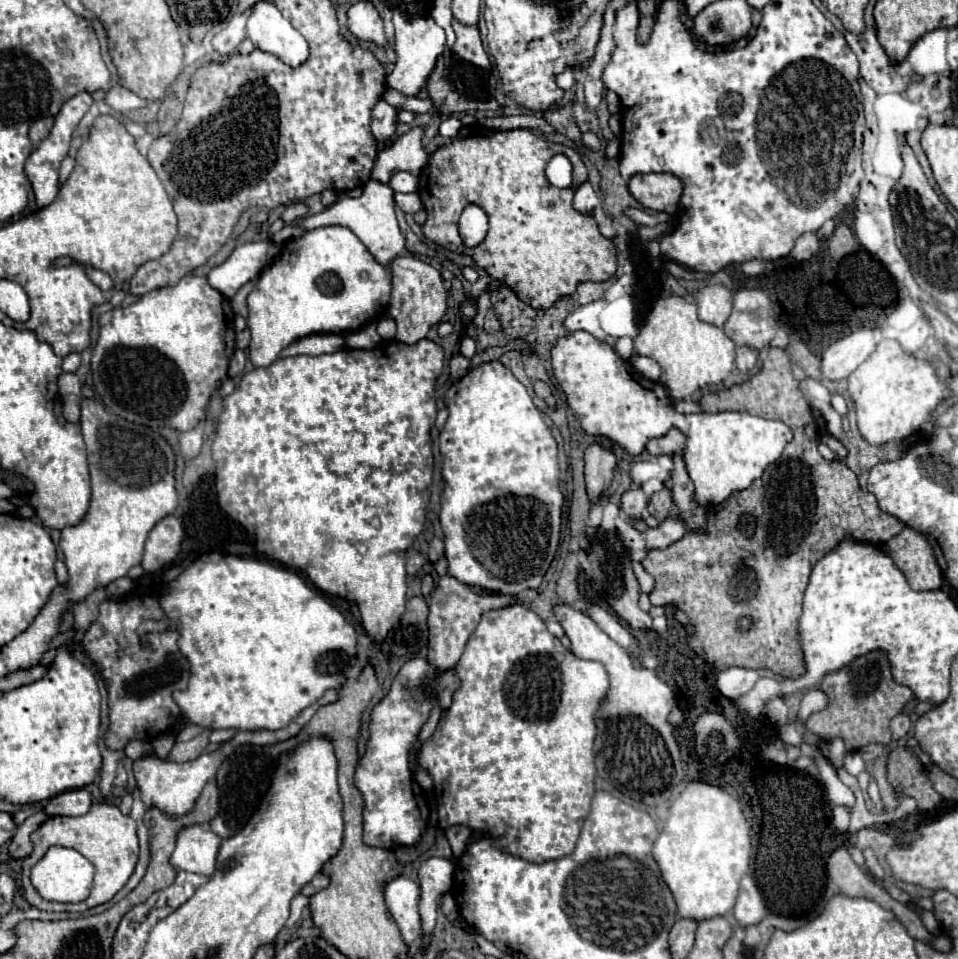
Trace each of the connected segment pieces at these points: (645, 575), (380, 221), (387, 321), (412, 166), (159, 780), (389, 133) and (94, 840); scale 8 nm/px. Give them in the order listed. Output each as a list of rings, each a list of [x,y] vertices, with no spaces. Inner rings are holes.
[[[634,563],[634,573],[636,573],[636,579],[640,581],[640,591],[650,595],[654,589],[654,577],[642,567],[642,563]]]
[[[364,185],[362,190],[360,197],[338,199],[332,207],[324,209],[322,213],[308,215],[296,223],[286,225],[282,231],[278,231],[276,235],[270,237],[272,243],[286,243],[286,241],[300,237],[302,233],[318,229],[318,227],[340,225],[340,227],[348,227],[368,247],[368,251],[374,255],[374,259],[380,265],[388,265],[394,257],[398,257],[404,251],[404,235],[400,233],[398,221],[394,215],[394,191],[388,185]]]
[[[382,317],[380,321],[378,321],[378,325],[376,325],[376,331],[378,331],[378,335],[382,337],[382,339],[394,339],[394,335],[396,335],[396,323],[392,321],[392,317]]]
[[[414,127],[402,137],[398,137],[386,151],[380,151],[372,169],[372,179],[380,183],[388,183],[390,177],[398,171],[420,175],[422,167],[428,161],[428,155],[424,153],[420,141],[422,135],[424,131],[420,127]]]
[[[227,742],[220,749],[202,753],[196,760],[190,761],[190,763],[182,763],[182,765],[170,763],[170,761],[162,761],[156,755],[148,755],[148,757],[136,759],[134,761],[134,777],[136,777],[136,783],[140,787],[142,801],[148,807],[158,807],[162,813],[166,813],[170,817],[188,815],[194,809],[196,799],[200,797],[204,785],[210,779],[216,777],[219,767],[233,751],[234,746]]]
[[[380,99],[372,107],[372,125],[370,127],[378,141],[390,141],[394,137],[394,131],[396,131],[394,115],[396,115],[396,109],[392,105],[388,105],[384,99]]]
[[[96,803],[92,805],[92,809],[86,815],[80,817],[50,817],[46,819],[34,833],[32,833],[32,843],[34,843],[34,851],[30,857],[26,857],[22,861],[22,885],[24,885],[24,897],[28,899],[30,905],[42,909],[42,911],[88,911],[100,903],[110,901],[130,879],[130,875],[134,873],[134,867],[138,863],[138,835],[136,835],[136,823],[122,815],[120,809],[116,805],[106,805],[106,803]],[[54,845],[60,847],[72,847],[76,851],[80,851],[84,857],[88,857],[94,867],[96,867],[96,875],[94,875],[94,887],[92,893],[86,901],[80,903],[52,903],[42,899],[36,889],[30,883],[30,869],[36,865],[36,861],[40,861],[46,851]]]

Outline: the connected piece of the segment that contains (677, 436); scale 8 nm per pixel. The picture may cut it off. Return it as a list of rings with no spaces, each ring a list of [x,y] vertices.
[[[672,427],[664,437],[658,437],[658,439],[652,439],[648,441],[646,449],[652,453],[652,455],[674,455],[674,453],[680,453],[686,445],[686,437],[676,429]]]

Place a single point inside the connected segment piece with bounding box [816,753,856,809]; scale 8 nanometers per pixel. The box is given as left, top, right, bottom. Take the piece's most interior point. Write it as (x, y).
(838, 792)

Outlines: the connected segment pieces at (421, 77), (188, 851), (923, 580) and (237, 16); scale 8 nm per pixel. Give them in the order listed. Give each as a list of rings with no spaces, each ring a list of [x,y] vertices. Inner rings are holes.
[[[394,1],[394,15],[392,15],[394,31],[396,31],[396,55],[398,61],[394,65],[392,75],[388,77],[388,87],[400,91],[404,97],[416,97],[420,91],[426,89],[428,77],[436,67],[438,57],[446,45],[446,33],[436,21],[426,13],[408,13],[404,1]]]
[[[192,825],[180,831],[170,863],[174,869],[210,877],[216,869],[218,847],[220,837],[208,825]]]
[[[904,527],[896,537],[882,545],[882,551],[892,557],[894,565],[904,573],[904,577],[908,577],[908,583],[916,591],[942,587],[942,571],[936,563],[934,551],[918,531]]]
[[[252,7],[246,9],[244,13],[234,13],[234,17],[230,19],[228,27],[224,31],[220,31],[214,39],[212,39],[212,45],[218,53],[226,55],[226,53],[232,53],[238,49],[238,45],[246,39],[246,21],[248,21],[248,13],[252,13]]]

